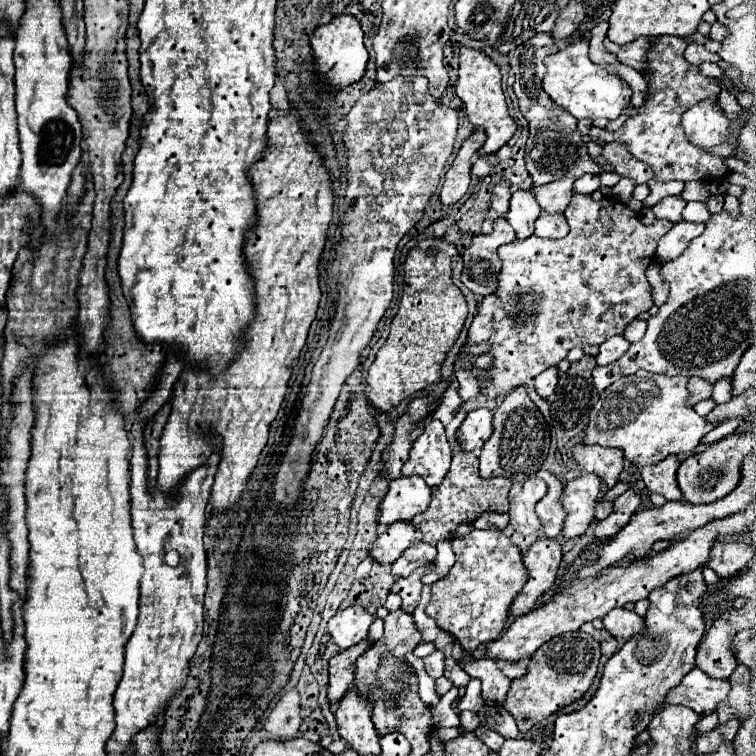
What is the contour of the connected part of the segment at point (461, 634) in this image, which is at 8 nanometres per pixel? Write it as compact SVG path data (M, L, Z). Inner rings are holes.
M496 525L470 531L464 539L452 541L452 549L456 563L444 579L432 583L432 601L426 613L436 619L440 629L454 635L458 643L472 653L478 645L490 643L502 635L510 605L528 579L528 569L524 567L522 551Z

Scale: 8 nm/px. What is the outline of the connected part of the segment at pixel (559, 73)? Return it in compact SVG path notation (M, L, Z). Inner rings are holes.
M576 41L570 43L566 49L548 55L546 57L546 77L544 77L544 91L550 95L554 103L570 111L576 119L616 119L624 107L630 103L632 89L626 81L622 81L618 75L608 73L600 65L594 65L588 59L588 41Z

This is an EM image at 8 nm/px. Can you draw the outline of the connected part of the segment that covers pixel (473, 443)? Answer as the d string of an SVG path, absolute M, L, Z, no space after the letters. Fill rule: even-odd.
M480 407L466 415L462 425L456 431L456 439L464 443L464 451L472 451L474 447L482 447L486 439L492 435L492 415L494 411Z

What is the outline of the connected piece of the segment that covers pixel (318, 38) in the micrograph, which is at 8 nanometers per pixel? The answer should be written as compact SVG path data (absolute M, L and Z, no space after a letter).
M336 15L330 23L320 25L314 35L310 37L310 45L314 49L314 57L318 59L318 75L326 79L330 85L346 87L358 79L364 77L366 73L366 63L368 63L368 51L364 47L364 33L360 27L360 21L352 15Z

